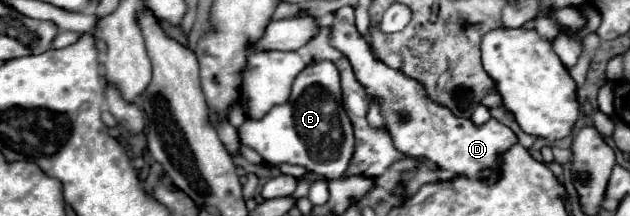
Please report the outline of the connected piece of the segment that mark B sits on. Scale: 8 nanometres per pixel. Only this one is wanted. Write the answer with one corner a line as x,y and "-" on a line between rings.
331,61
307,65
293,81
289,101
275,105
263,119
247,119
239,127
239,137
243,145
255,149
269,165
303,165
325,179
339,179
351,161
355,139
341,103
337,67

